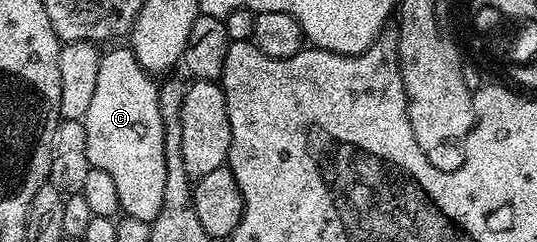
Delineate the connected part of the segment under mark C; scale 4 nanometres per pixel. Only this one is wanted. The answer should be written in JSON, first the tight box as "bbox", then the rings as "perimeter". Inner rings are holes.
{"bbox":[85,46,164,220],"perimeter":[[[114,46],[111,52],[102,52],[100,62],[100,74],[96,77],[96,90],[92,93],[92,103],[88,105],[88,114],[85,118],[85,128],[87,134],[87,161],[91,168],[105,170],[116,182],[116,191],[120,193],[120,209],[125,215],[141,220],[154,220],[156,214],[160,214],[160,206],[164,202],[164,126],[160,122],[160,106],[158,105],[158,84],[155,77],[140,66],[140,62],[134,57],[133,52],[126,46]]]}

